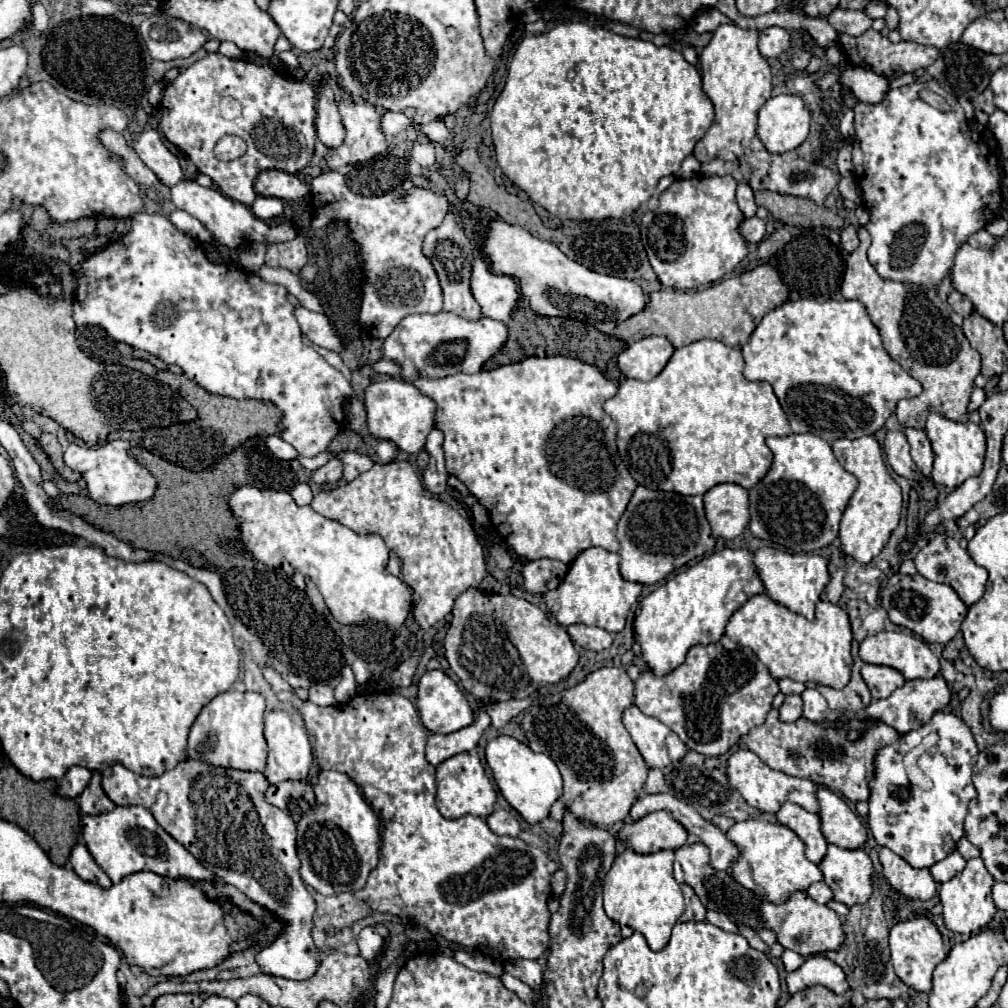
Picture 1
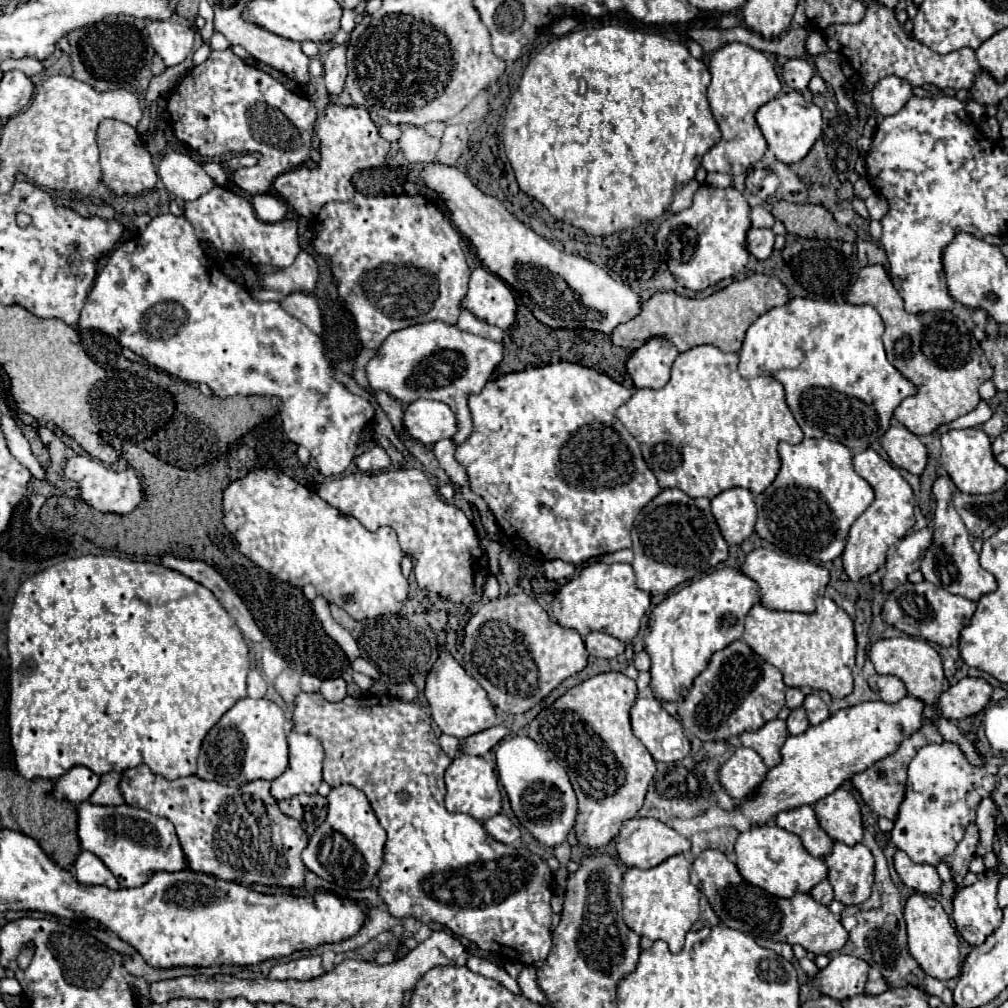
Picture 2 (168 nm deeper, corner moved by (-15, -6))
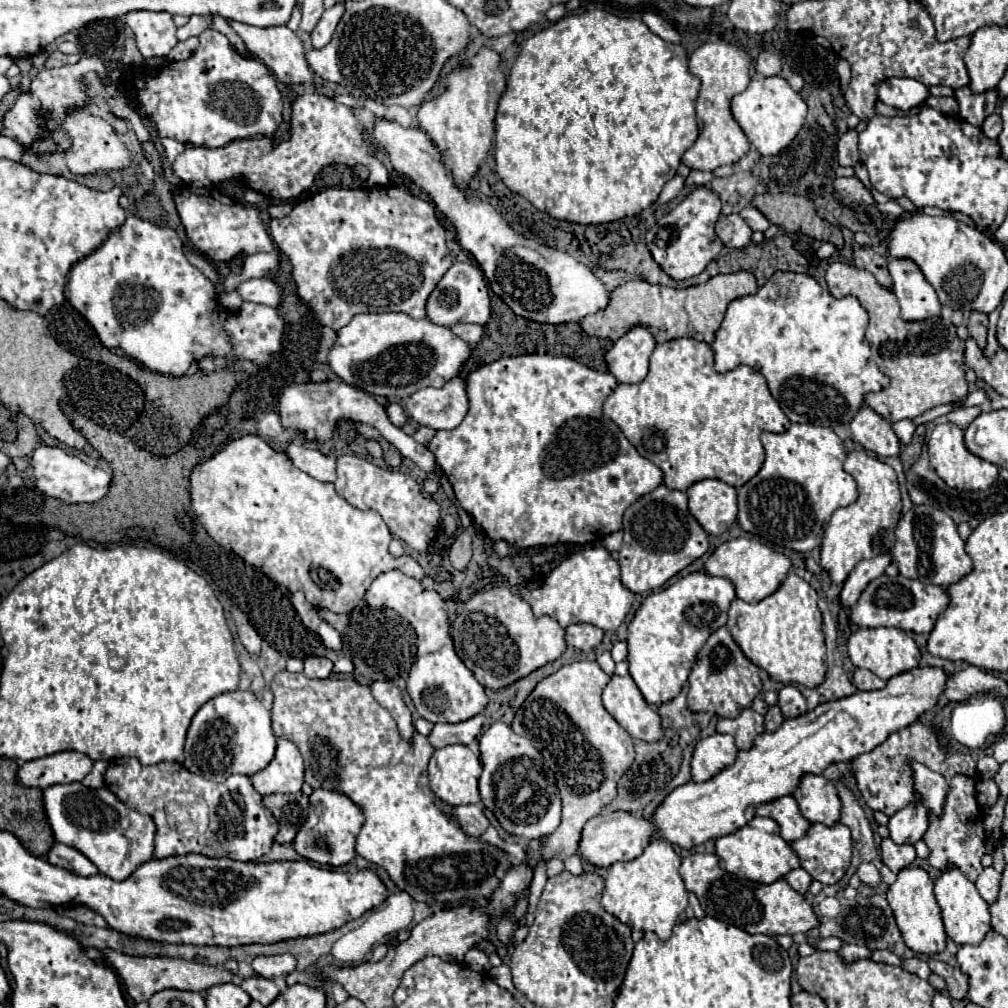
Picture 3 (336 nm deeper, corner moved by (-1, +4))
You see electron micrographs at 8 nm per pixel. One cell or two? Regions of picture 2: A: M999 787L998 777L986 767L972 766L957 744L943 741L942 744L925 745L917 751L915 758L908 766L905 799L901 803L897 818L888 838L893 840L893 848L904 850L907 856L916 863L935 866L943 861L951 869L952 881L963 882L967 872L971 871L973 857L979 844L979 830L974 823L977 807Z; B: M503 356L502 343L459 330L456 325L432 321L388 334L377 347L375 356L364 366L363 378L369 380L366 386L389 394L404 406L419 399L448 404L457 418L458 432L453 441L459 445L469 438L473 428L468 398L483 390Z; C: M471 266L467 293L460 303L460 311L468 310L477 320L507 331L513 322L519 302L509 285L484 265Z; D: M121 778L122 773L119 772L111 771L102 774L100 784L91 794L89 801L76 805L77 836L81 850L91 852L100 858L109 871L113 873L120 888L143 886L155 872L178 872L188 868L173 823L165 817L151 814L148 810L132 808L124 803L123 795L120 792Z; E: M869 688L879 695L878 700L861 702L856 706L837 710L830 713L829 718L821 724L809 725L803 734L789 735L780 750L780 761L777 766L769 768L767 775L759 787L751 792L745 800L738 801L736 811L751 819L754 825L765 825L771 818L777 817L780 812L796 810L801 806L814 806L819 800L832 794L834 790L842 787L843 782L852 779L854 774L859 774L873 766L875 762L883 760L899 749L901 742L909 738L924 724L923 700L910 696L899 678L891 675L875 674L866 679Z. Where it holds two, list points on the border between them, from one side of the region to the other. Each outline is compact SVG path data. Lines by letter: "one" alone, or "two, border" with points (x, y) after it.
A: two, border (973, 823), (964, 830), (954, 850), (943, 860)
B: one
C: one
D: two, border (89, 801), (100, 805), (118, 805), (123, 803)
E: two, border (907, 694), (893, 702), (879, 699)

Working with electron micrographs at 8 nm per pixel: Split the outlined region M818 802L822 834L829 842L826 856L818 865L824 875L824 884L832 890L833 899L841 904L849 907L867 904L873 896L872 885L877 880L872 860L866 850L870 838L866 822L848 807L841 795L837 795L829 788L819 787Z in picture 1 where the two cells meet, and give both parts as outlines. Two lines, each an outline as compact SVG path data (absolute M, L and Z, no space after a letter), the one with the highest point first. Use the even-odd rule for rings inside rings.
M819 787L818 802L822 834L829 844L848 850L866 848L870 838L866 822L848 807L841 795Z
M828 845L818 868L824 875L824 884L834 894L834 900L846 906L867 904L873 896L872 885L877 881L874 866L866 848L848 850Z

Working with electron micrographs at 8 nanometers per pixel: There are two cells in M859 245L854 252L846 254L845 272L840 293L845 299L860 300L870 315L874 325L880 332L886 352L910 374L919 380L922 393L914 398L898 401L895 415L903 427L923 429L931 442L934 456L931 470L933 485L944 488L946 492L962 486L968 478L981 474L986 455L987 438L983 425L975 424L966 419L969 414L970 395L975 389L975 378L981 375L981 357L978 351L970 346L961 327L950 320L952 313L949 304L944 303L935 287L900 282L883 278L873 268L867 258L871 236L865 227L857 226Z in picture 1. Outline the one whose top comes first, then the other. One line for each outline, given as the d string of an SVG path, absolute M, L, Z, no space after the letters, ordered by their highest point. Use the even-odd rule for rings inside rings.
M857 226L859 245L854 252L846 254L845 272L840 293L845 299L860 300L870 315L874 325L880 332L886 352L910 374L919 380L922 393L914 398L898 401L895 415L903 427L924 429L931 412L944 416L948 420L959 422L969 414L970 395L975 389L975 378L981 375L981 357L978 351L970 346L961 327L950 320L952 313L949 304L944 303L935 287L925 287L919 284L900 282L883 278L873 268L867 258L867 251L871 243L871 236L865 227Z
M931 412L923 430L931 442L934 456L930 477L933 485L939 488L943 487L946 492L951 492L962 486L968 478L981 474L987 447L987 438L983 425L970 422L966 418L959 422L954 422L944 418L944 416L935 414L935 412Z

